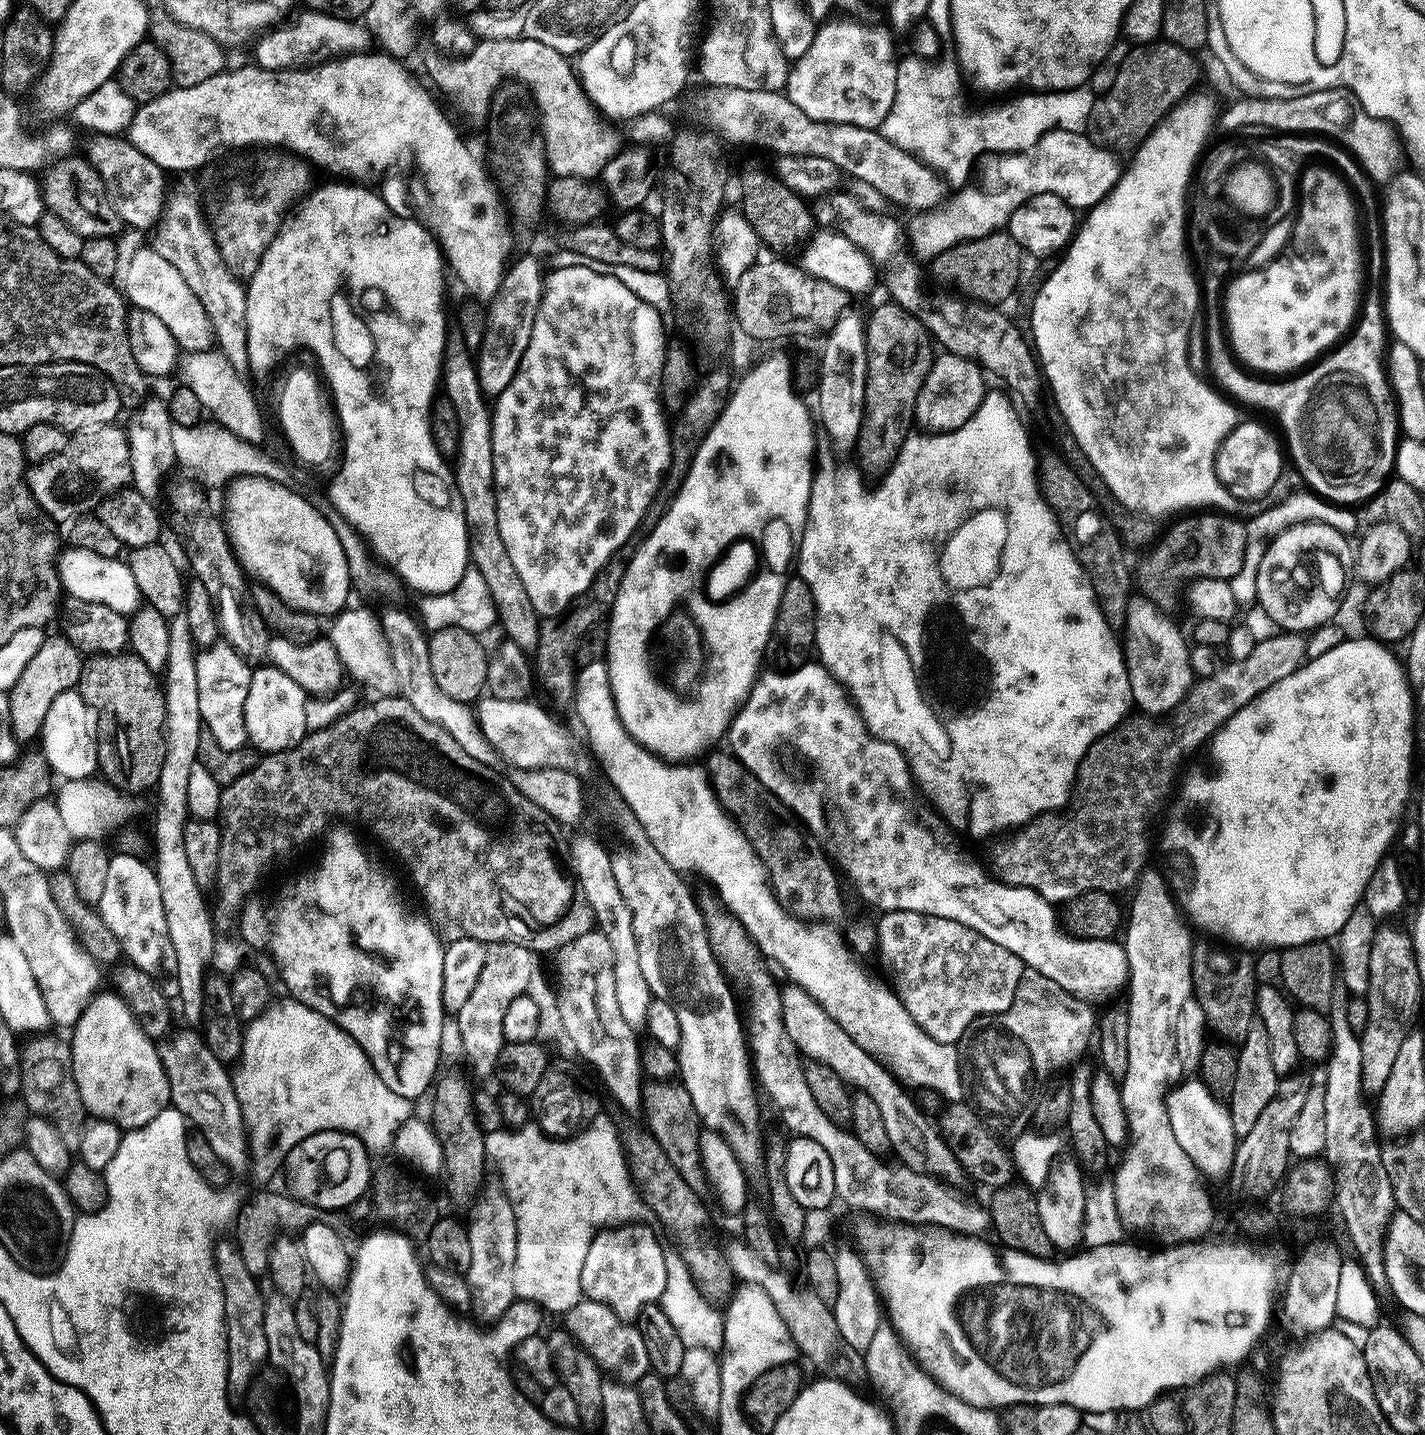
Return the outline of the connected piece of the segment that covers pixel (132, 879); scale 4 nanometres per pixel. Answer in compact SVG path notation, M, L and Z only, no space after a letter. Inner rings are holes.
M116 854L110 859L110 870L106 873L106 887L102 889L102 898L98 905L98 911L106 926L114 930L114 938L120 940L123 953L133 965L141 971L155 978L161 976L171 977L176 971L173 943L170 942L170 934L167 933L166 914L162 906L162 894L159 893L155 871L143 864L140 856Z

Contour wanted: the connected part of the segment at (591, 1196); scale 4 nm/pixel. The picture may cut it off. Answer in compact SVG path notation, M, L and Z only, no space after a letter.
M597 1114L591 1117L587 1127L577 1131L575 1134L569 1135L567 1138L553 1138L551 1135L545 1134L542 1131L541 1125L535 1122L529 1122L520 1128L512 1128L511 1130L504 1131L508 1132L500 1132L497 1136L489 1135L487 1137L486 1154L491 1161L493 1159L497 1166L500 1167L501 1181L499 1180L499 1183L503 1187L504 1195L507 1196L508 1201L512 1204L514 1218L516 1219L514 1290L521 1301L527 1302L533 1306L539 1306L545 1313L560 1312L559 1314L566 1314L582 1298L582 1293L580 1291L580 1271L582 1270L582 1262L586 1262L586 1250L590 1250L590 1242L596 1237L596 1233L609 1226L631 1222L639 1222L652 1226L657 1223L656 1215L652 1213L650 1206L644 1201L643 1197L640 1196L640 1190L636 1187L635 1180L632 1179L632 1173L628 1171L626 1153L622 1147L622 1136L619 1131L616 1133L616 1128L612 1125L610 1117Z

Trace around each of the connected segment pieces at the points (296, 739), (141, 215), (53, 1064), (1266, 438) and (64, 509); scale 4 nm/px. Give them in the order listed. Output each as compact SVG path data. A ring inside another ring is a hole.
M273 666L252 668L250 694L246 694L246 728L251 747L261 753L285 752L298 746L308 735L309 697L305 688L290 678L290 675Z
M97 135L88 146L86 159L93 173L104 183L103 191L110 201L110 207L125 225L132 228L152 228L159 225L165 215L166 201L169 199L168 180L164 169L146 158L130 142L119 140L119 135Z
M33 1039L33 1044L23 1049L22 1067L24 1083L22 1099L28 1105L31 1115L46 1118L54 1130L62 1137L69 1152L79 1153L82 1146L82 1130L86 1123L86 1111L82 1102L82 1094L78 1094L78 1082L74 1082L74 1066L72 1065L72 1049L60 1040Z
M1240 422L1221 442L1215 458L1216 476L1235 500L1260 500L1275 486L1276 479L1280 476L1280 448L1282 452L1278 436L1277 440L1270 429L1263 428L1260 424Z
M115 423L98 424L69 435L62 454L54 454L54 458L35 465L27 473L33 498L53 521L71 522L95 513L107 496L123 492L133 483L130 436L116 427Z

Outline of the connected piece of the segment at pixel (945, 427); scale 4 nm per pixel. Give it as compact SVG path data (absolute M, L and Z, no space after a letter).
M950 352L937 355L930 366L930 374L926 374L926 382L922 382L922 390L918 390L915 423L929 433L952 432L963 424L978 410L984 401L986 372L975 361L966 357L956 357Z

